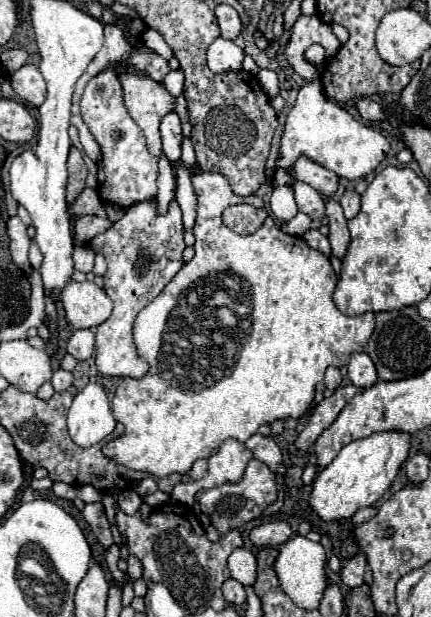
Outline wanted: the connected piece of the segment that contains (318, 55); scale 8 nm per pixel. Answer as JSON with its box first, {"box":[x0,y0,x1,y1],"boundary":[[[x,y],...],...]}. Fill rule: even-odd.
{"box":[305,44,325,64],"boundary":[[[311,44],[305,52],[305,58],[311,62],[311,64],[323,64],[325,60],[325,48],[321,44]]]}

